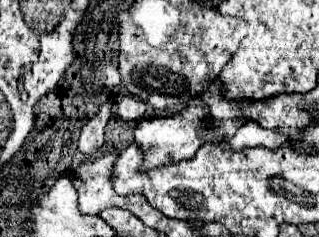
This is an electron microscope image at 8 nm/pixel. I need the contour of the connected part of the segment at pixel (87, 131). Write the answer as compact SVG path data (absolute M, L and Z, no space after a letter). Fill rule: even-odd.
M103 105L99 107L97 115L83 127L81 131L81 137L79 137L79 151L83 155L95 155L103 141L105 141L105 125L111 117L111 111L109 111L109 105Z

